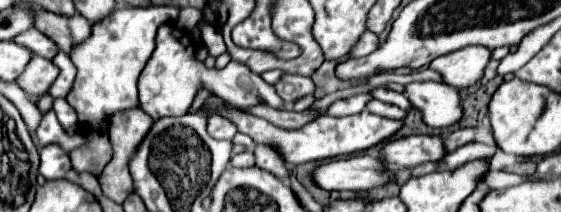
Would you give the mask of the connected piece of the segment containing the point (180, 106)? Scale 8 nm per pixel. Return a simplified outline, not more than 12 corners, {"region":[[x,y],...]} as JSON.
{"region":[[171,22],[139,76],[141,110],[183,116],[197,88],[237,108],[285,108],[275,88],[231,60],[209,70]]}

